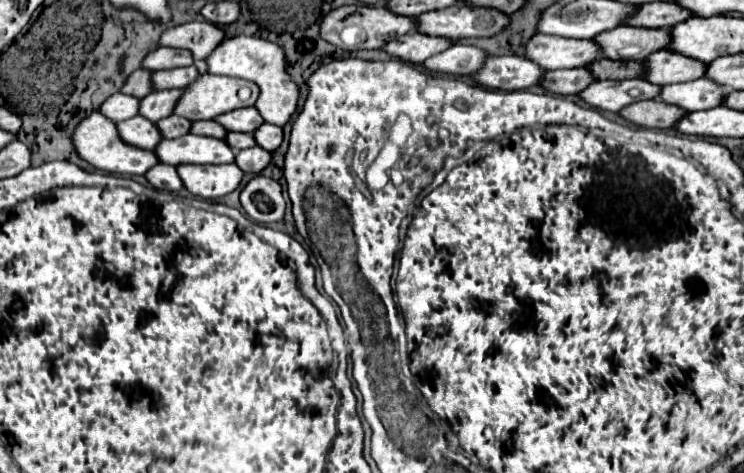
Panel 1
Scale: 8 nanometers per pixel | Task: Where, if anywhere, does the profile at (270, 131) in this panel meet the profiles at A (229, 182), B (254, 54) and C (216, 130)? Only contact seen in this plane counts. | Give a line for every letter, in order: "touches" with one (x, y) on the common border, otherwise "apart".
A: apart
B: touches (273, 123)
C: apart

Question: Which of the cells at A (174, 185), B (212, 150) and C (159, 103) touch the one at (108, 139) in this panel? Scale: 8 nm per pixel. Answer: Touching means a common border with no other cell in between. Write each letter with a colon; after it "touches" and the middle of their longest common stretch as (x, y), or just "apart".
A: touches (151, 167)
B: touches (156, 156)
C: apart

